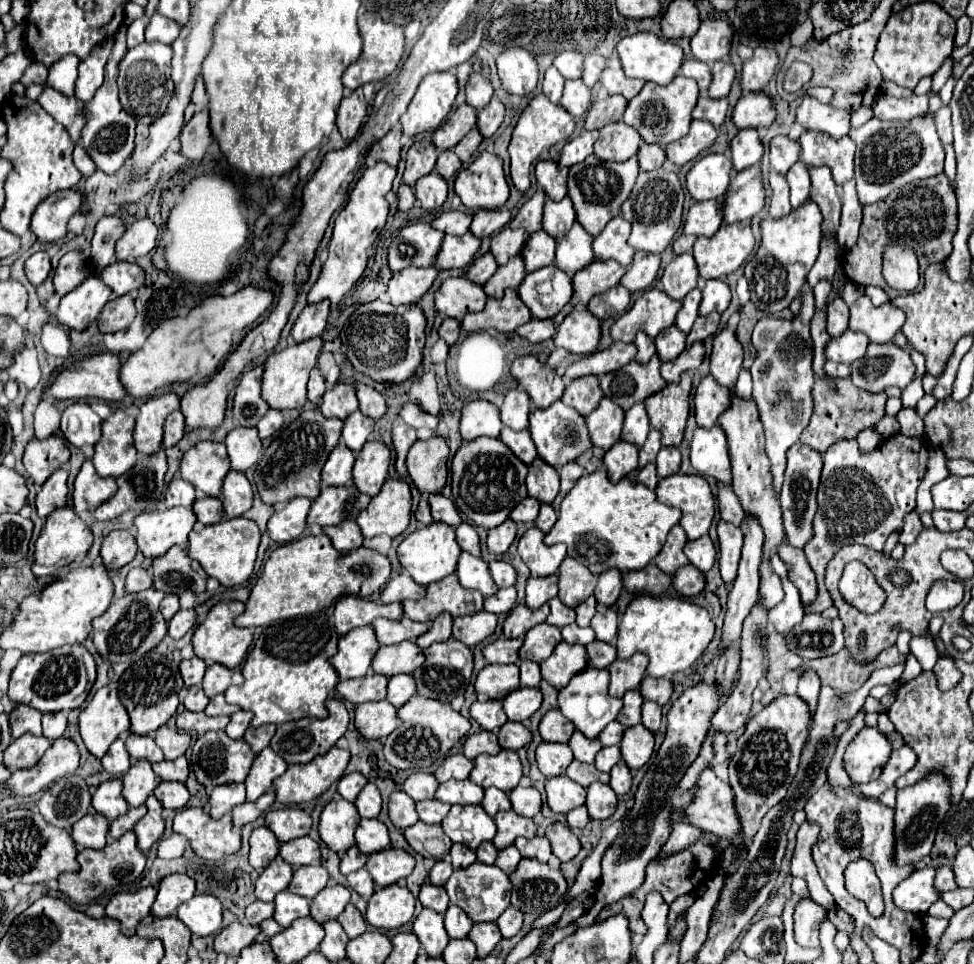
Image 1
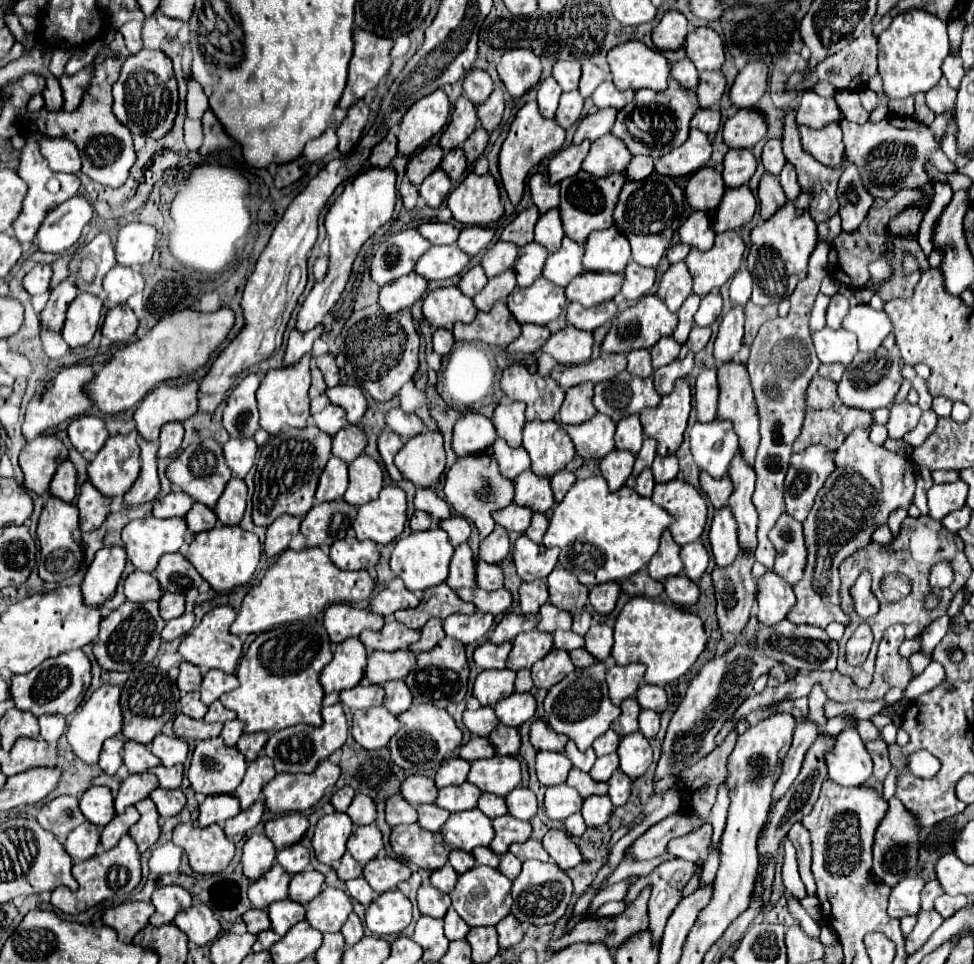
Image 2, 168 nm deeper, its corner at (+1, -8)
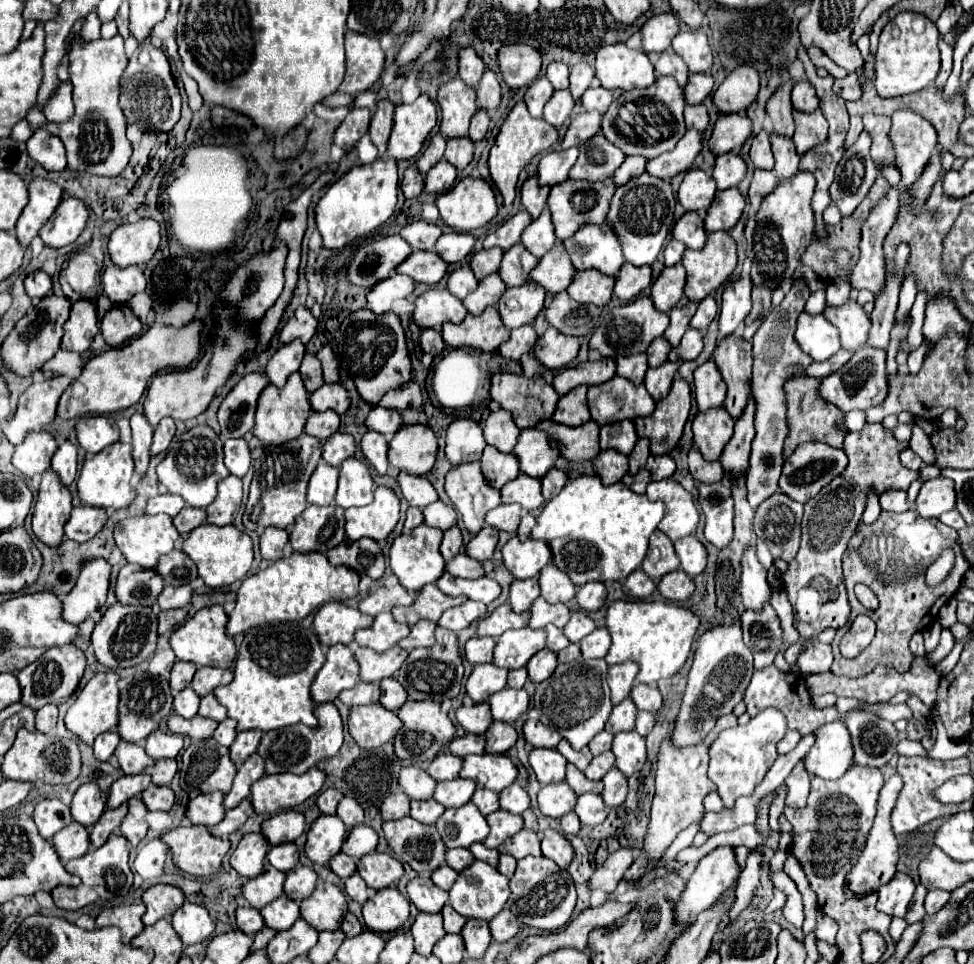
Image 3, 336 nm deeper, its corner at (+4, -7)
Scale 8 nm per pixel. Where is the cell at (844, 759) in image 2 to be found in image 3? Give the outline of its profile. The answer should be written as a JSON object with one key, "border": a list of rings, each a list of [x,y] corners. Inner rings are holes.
{"border":[[[832,721],[814,731],[814,745],[804,755],[804,769],[822,779],[838,779],[854,763],[850,733],[842,721]]]}

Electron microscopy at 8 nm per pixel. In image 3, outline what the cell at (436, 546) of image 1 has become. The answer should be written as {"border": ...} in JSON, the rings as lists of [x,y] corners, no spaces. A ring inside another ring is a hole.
{"border":[[[428,525],[414,527],[412,531],[402,533],[394,539],[390,547],[390,567],[406,591],[420,591],[424,585],[436,583],[442,577],[444,559],[440,555],[440,541],[442,541],[442,531]]]}

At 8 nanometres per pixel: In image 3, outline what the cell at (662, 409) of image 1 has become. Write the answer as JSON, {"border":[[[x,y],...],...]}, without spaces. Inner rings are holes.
{"border":[[[676,377],[672,383],[672,389],[668,397],[656,403],[656,409],[648,417],[634,419],[638,437],[650,439],[650,453],[652,455],[668,455],[678,439],[682,437],[682,429],[688,421],[686,399],[690,405],[690,387],[688,381],[682,377]]]}

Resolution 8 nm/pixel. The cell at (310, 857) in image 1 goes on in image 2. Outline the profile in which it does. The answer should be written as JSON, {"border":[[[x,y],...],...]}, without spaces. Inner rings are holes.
{"border":[[[293,844],[293,846],[287,846],[287,848],[277,852],[277,862],[289,874],[297,874],[297,872],[303,872],[305,868],[309,868],[311,854],[303,844]]]}

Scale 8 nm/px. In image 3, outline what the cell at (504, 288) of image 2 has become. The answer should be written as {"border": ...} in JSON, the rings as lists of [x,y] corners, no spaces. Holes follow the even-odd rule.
{"border":[[[492,273],[492,275],[488,275],[488,277],[484,277],[484,279],[478,283],[476,291],[474,291],[472,295],[468,295],[462,303],[464,303],[464,307],[468,309],[468,313],[480,315],[488,305],[494,305],[494,307],[496,307],[504,291],[506,291],[504,281],[500,279],[498,273]]]}

